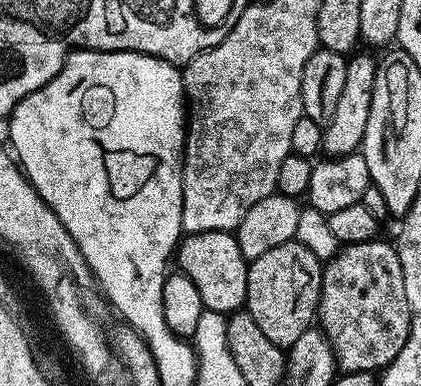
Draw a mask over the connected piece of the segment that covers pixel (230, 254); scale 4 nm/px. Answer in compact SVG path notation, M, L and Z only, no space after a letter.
M204 231L183 236L176 250L176 265L192 279L192 283L196 283L196 291L200 291L203 310L210 309L212 312L229 315L239 312L245 306L248 295L248 262L240 251L240 243L233 232Z

